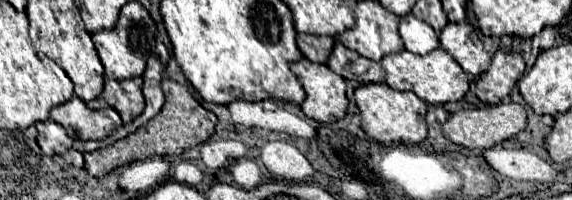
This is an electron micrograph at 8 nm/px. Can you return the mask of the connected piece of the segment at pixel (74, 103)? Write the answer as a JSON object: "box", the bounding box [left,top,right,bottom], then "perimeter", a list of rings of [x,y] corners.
{"box":[50,96,122,140],"perimeter":[[[78,96],[50,110],[50,118],[66,128],[74,140],[104,140],[110,132],[122,126],[114,108],[90,110]]]}

